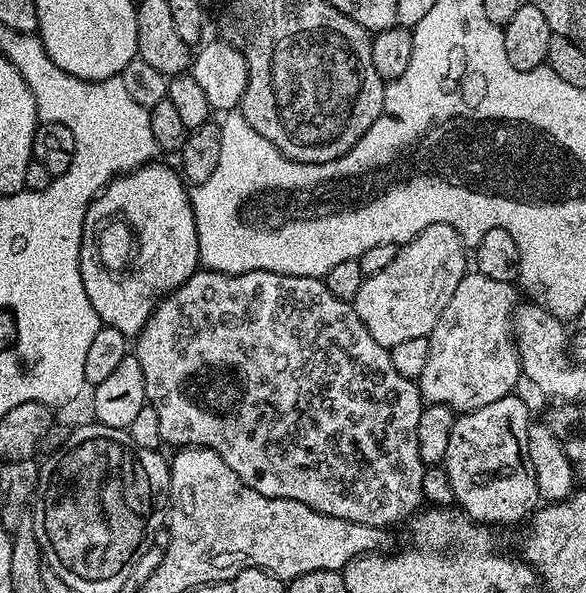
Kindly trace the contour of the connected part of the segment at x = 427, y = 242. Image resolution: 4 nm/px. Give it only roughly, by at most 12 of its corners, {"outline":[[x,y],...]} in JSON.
{"outline":[[433,224],[352,302],[387,350],[429,336],[467,274],[467,245]]}

